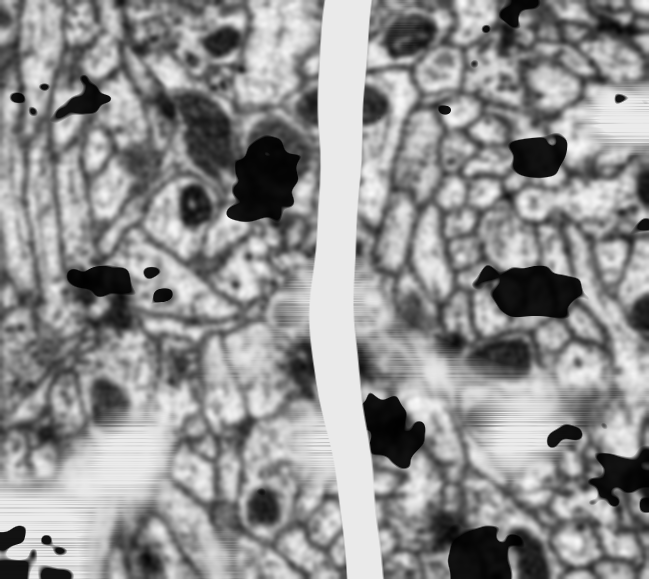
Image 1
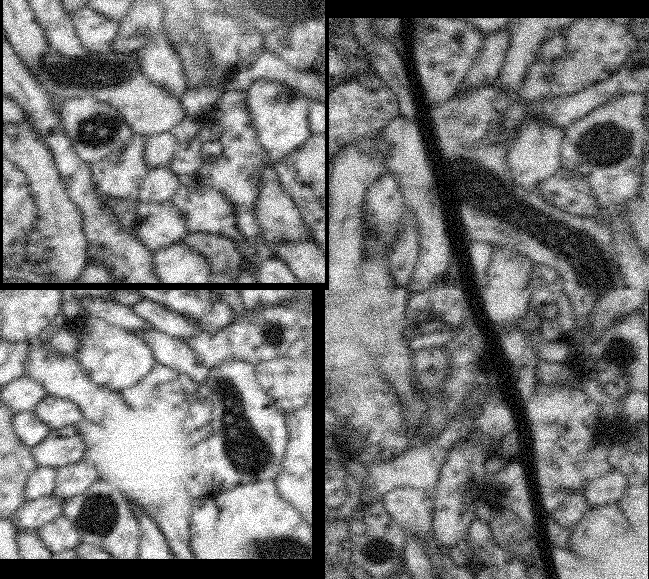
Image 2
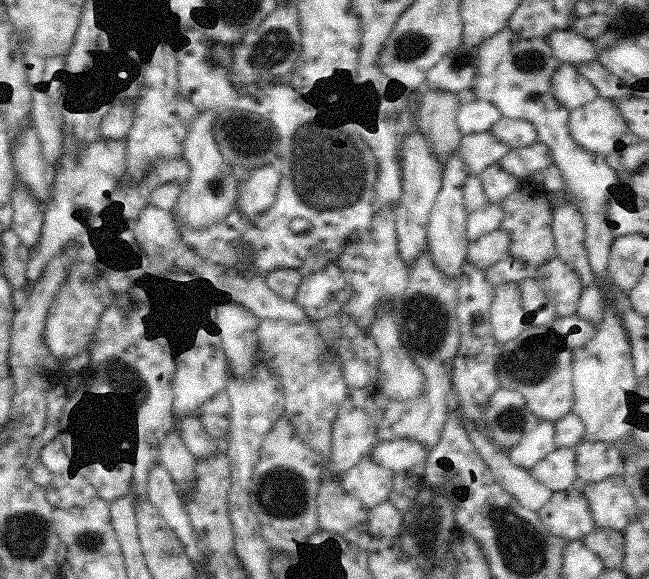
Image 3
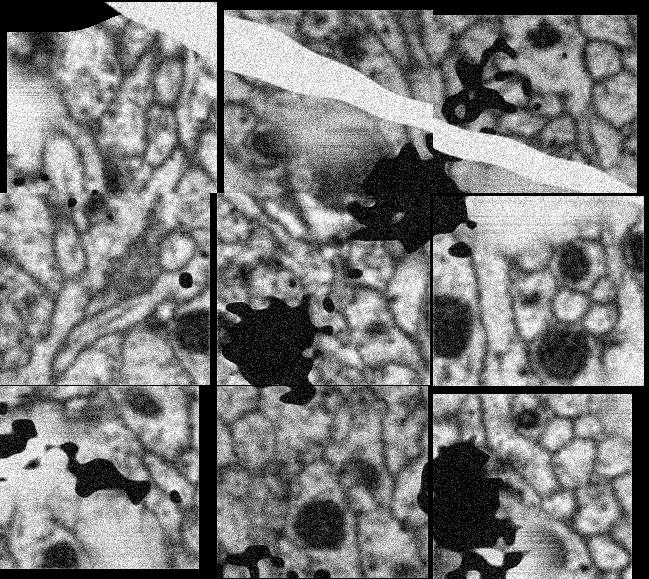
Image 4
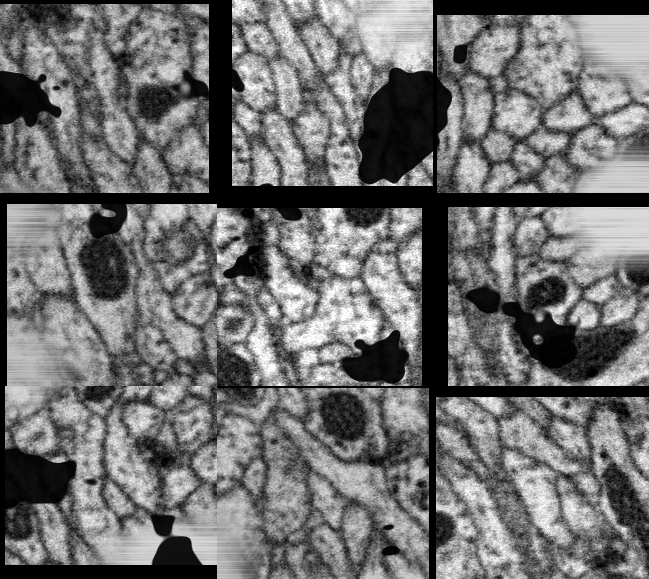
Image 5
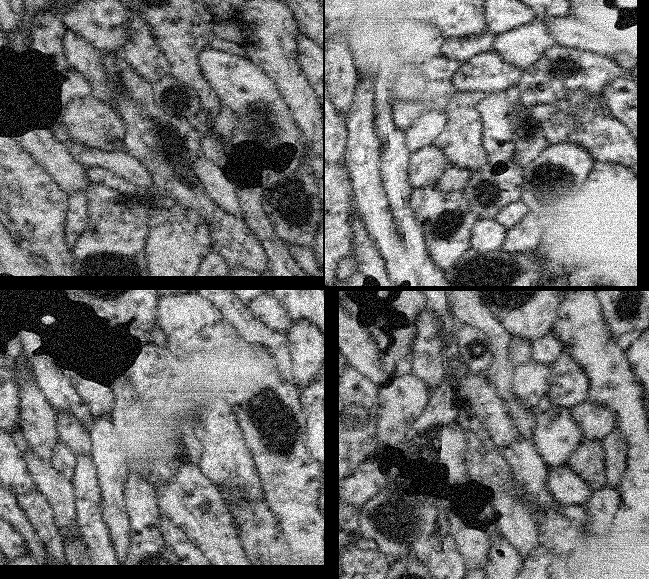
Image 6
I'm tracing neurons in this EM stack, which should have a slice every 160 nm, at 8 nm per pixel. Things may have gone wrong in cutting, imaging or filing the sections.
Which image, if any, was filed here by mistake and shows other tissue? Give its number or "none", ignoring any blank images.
none

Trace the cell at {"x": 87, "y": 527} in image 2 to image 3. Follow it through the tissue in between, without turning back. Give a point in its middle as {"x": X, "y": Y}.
{"x": 528, "y": 217}

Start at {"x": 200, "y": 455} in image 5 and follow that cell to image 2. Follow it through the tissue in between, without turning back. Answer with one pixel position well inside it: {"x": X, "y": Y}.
{"x": 206, "y": 210}

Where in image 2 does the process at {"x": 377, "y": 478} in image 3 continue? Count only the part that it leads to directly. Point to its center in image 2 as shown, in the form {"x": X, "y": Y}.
{"x": 606, "y": 522}

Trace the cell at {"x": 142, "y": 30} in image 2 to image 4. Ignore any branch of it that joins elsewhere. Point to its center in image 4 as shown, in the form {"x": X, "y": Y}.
{"x": 579, "y": 264}

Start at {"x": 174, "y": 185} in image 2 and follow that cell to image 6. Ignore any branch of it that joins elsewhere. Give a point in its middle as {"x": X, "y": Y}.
{"x": 532, "y": 380}

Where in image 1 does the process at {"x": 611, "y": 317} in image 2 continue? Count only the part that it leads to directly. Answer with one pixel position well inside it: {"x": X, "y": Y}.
{"x": 393, "y": 245}

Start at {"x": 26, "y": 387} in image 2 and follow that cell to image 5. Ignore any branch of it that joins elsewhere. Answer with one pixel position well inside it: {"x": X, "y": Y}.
{"x": 515, "y": 112}

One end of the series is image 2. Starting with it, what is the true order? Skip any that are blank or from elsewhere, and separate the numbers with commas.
2, 1, 3, 4, 6, 5

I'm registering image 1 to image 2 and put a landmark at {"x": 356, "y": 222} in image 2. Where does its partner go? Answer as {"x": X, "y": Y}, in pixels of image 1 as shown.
{"x": 60, "y": 191}

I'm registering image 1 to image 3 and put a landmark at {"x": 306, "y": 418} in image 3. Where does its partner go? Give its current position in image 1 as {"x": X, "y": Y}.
{"x": 282, "y": 432}

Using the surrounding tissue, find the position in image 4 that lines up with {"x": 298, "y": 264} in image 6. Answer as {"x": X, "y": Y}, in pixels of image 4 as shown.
{"x": 378, "y": 289}

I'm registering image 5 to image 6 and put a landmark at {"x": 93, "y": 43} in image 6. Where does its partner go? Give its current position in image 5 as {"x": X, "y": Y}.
{"x": 599, "y": 455}

